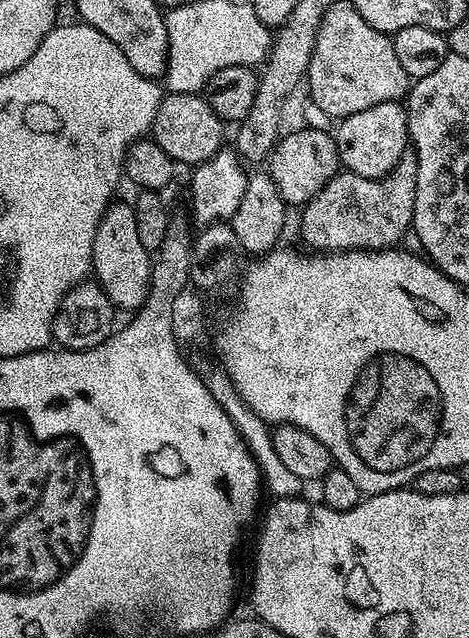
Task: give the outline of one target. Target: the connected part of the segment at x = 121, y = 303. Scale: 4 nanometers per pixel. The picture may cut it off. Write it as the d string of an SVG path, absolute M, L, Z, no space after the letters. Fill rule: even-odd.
M111 203L106 214L96 227L96 239L92 243L93 276L97 284L108 295L115 310L130 309L136 311L146 301L150 290L150 270L152 268L151 250L140 243L140 234L136 228L136 215L133 204L118 205Z

